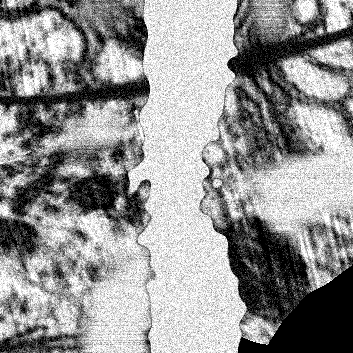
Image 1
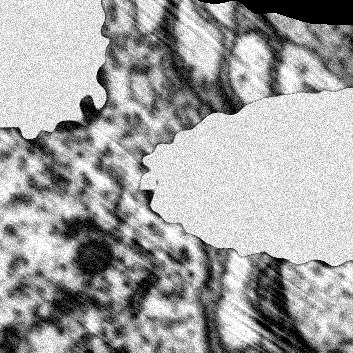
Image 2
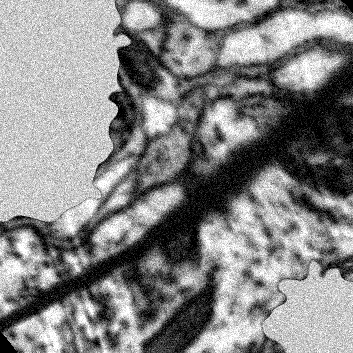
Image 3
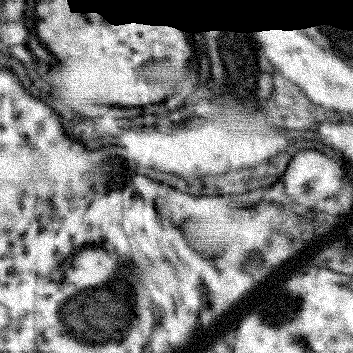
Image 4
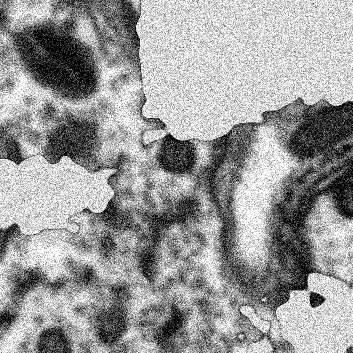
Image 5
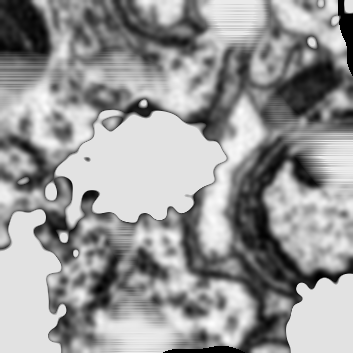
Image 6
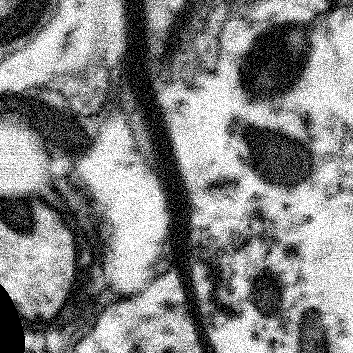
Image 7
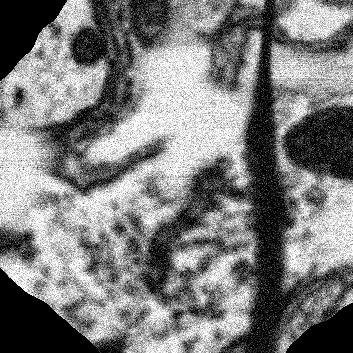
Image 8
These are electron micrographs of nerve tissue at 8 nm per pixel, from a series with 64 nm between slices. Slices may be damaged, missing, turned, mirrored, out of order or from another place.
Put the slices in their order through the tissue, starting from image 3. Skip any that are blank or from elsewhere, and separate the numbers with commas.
3, 1, 2, 6, 8, 5, 7, 4

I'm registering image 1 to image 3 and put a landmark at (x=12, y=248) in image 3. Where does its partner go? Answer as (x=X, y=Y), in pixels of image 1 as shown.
(x=45, y=32)

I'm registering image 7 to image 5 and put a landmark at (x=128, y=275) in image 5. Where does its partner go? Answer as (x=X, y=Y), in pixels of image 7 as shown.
(x=256, y=259)

